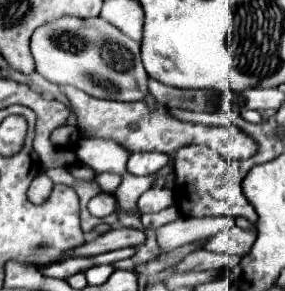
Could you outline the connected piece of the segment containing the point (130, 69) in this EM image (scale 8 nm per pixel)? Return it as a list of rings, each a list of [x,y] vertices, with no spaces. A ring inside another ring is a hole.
[[[64,17],[52,21],[34,31],[30,47],[36,59],[36,71],[56,85],[74,85],[92,97],[112,101],[142,101],[148,93],[148,73],[140,61],[140,43],[126,37],[120,29],[116,29],[102,17],[96,19]]]

